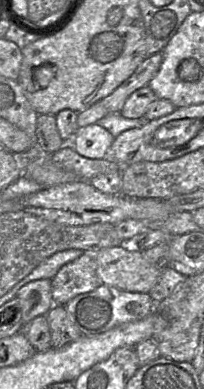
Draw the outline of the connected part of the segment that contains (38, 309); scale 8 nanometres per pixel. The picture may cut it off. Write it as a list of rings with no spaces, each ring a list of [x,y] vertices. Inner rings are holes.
[[[51,279],[32,281],[17,292],[23,309],[23,328],[34,318],[44,316],[55,305],[52,299]]]

